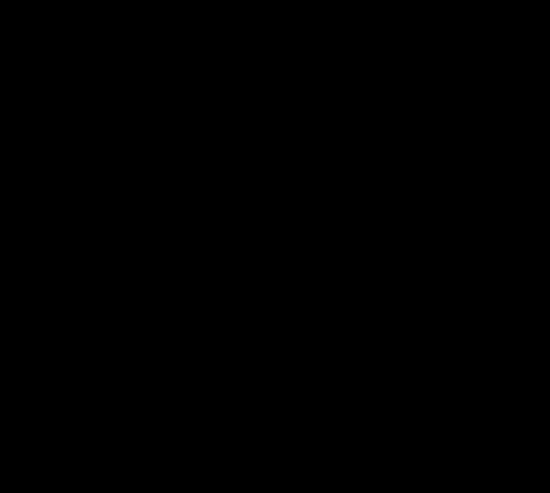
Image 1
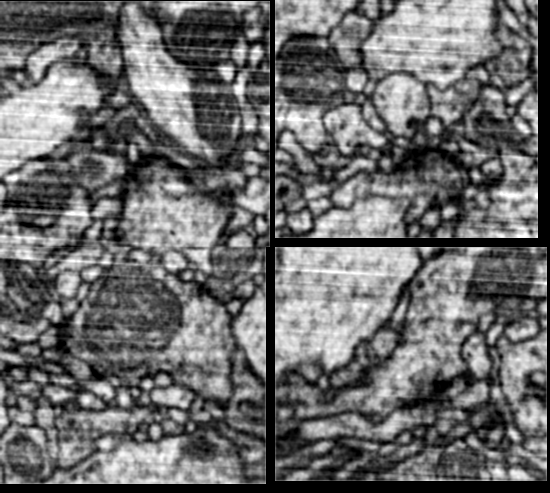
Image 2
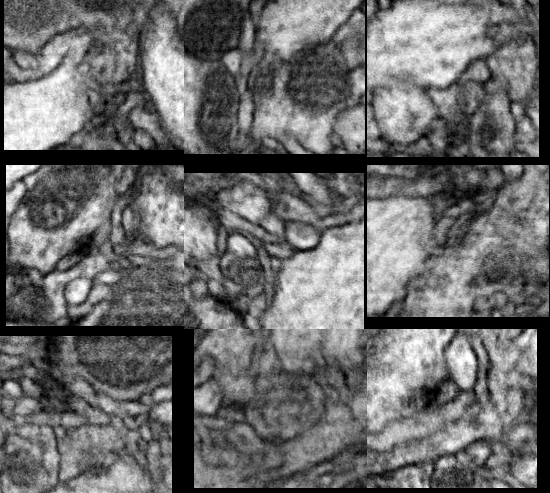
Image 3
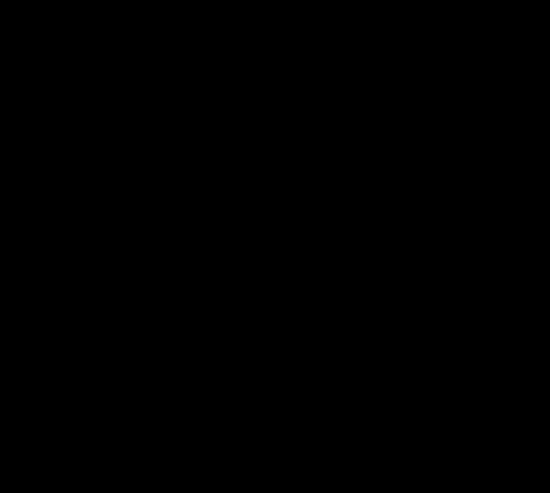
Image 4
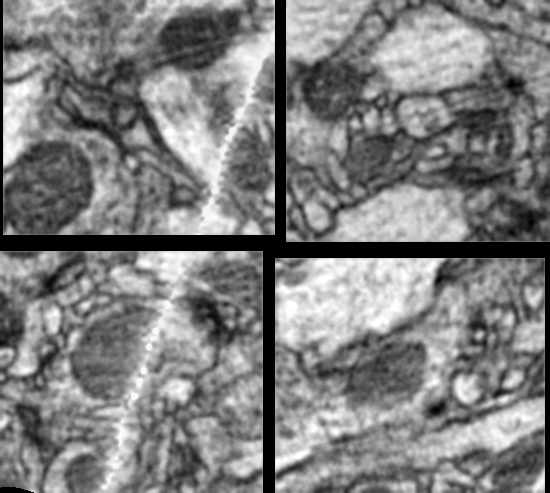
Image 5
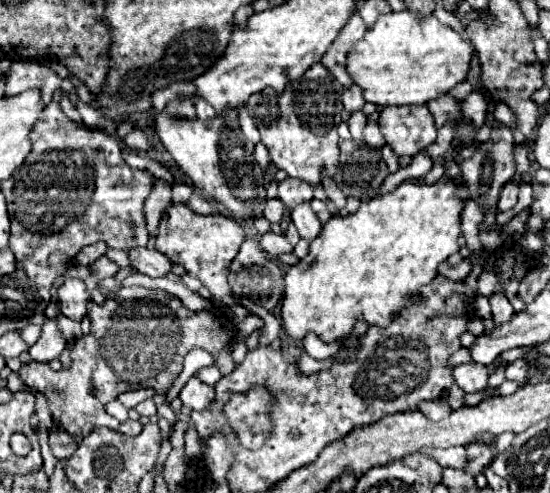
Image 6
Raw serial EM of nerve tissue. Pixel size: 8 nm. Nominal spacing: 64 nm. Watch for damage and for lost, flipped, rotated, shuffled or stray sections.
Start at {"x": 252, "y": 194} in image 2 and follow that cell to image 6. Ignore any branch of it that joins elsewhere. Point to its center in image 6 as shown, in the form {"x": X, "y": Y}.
{"x": 274, "y": 211}

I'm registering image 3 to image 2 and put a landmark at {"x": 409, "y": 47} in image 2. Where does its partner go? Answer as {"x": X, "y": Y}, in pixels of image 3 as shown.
{"x": 407, "y": 45}

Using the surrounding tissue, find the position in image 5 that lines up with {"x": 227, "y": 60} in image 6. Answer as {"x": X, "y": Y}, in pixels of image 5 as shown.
{"x": 224, "y": 54}

